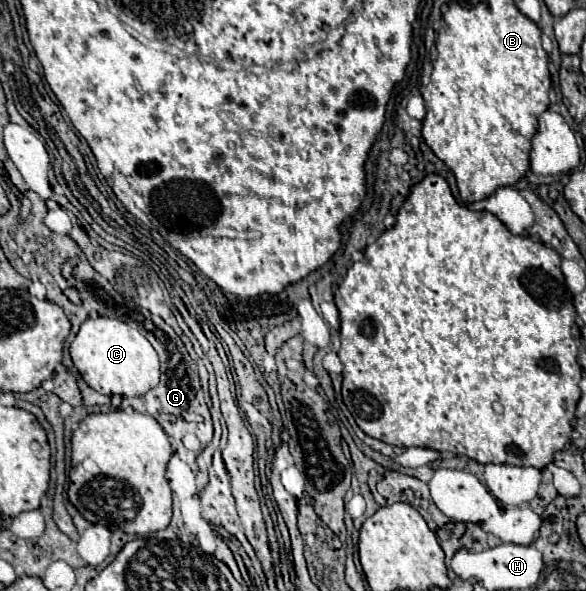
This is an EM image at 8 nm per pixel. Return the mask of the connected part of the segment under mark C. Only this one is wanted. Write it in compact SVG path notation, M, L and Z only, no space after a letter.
M89 318L69 346L81 378L99 394L141 396L159 384L159 358L145 336L113 318Z

